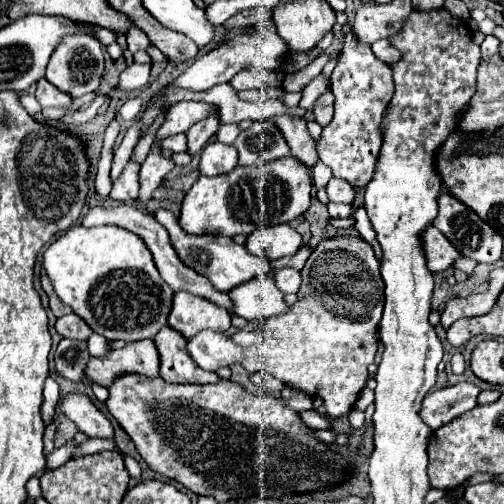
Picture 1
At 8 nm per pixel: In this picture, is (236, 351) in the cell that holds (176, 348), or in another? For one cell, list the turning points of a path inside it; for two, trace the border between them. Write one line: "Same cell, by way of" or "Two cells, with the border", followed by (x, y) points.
Two cells, with the border (187, 339), (186, 348), (188, 354), (192, 357), (192, 360), (195, 360), (196, 364), (198, 364), (200, 368), (203, 368), (207, 371), (216, 372)

